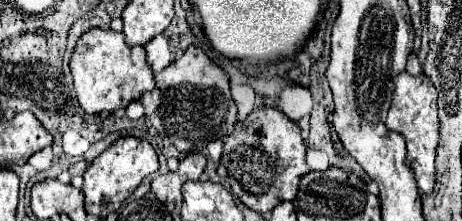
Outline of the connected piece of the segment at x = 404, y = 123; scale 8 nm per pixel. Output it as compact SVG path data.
M408 71L396 77L396 89L392 97L392 107L388 111L386 127L390 131L398 131L406 139L406 163L414 173L416 185L420 193L432 193L436 181L434 157L436 157L436 139L440 131L438 107L436 107L436 87L426 75L410 75Z

